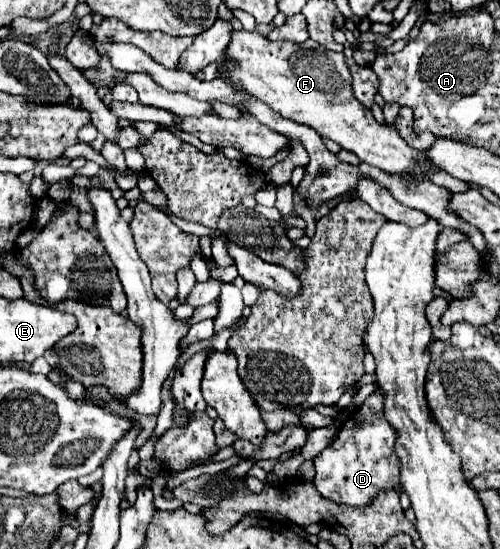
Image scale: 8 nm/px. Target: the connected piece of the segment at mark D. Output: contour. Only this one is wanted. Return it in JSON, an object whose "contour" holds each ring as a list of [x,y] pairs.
{"contour":[[[378,388],[340,426],[338,438],[316,458],[316,490],[334,502],[348,506],[370,506],[382,490],[400,490],[400,460],[396,456],[396,430],[384,416],[384,392]]]}

